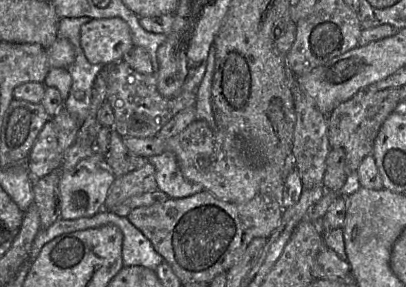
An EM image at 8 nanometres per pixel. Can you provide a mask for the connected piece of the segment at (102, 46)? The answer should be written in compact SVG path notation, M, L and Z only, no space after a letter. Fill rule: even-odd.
M120 17L92 19L81 27L80 44L91 64L121 61L134 47L129 25Z

